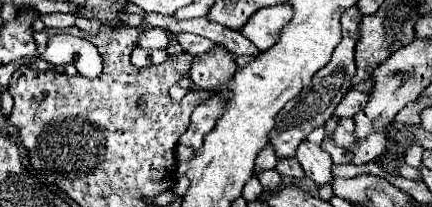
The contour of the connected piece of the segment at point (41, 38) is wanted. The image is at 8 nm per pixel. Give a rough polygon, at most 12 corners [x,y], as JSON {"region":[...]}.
{"region":[[44,28],[36,32],[36,44],[38,52],[46,50],[46,42],[50,36],[64,32],[56,28]]}

